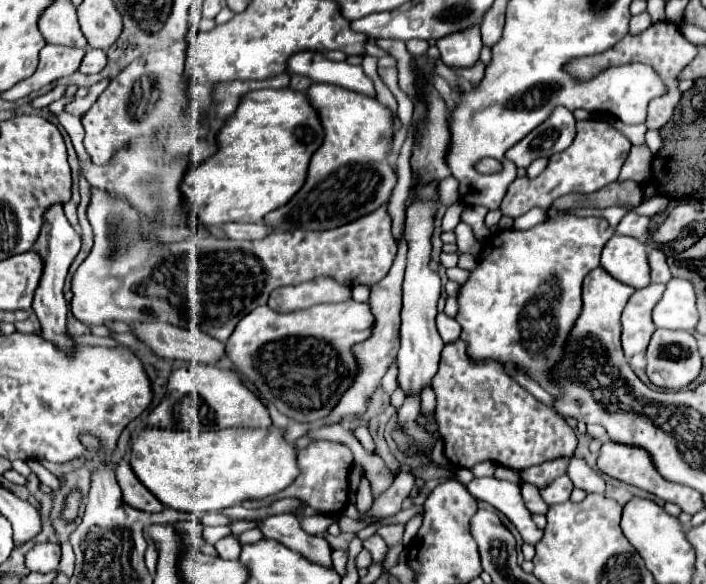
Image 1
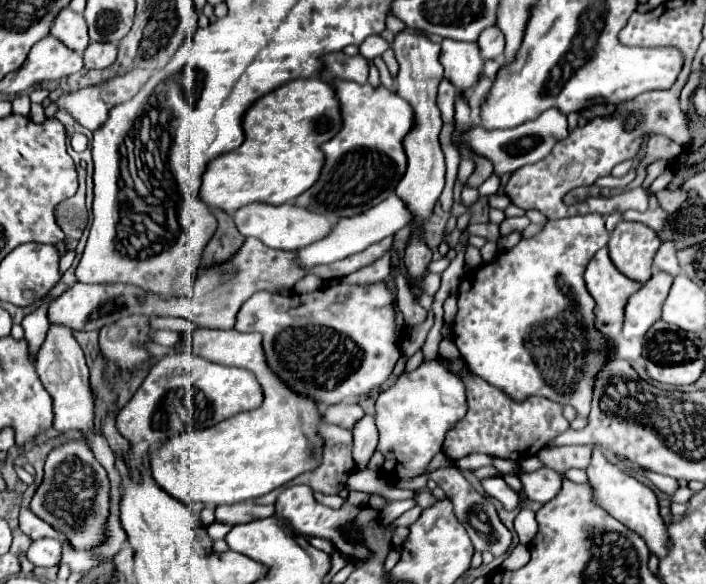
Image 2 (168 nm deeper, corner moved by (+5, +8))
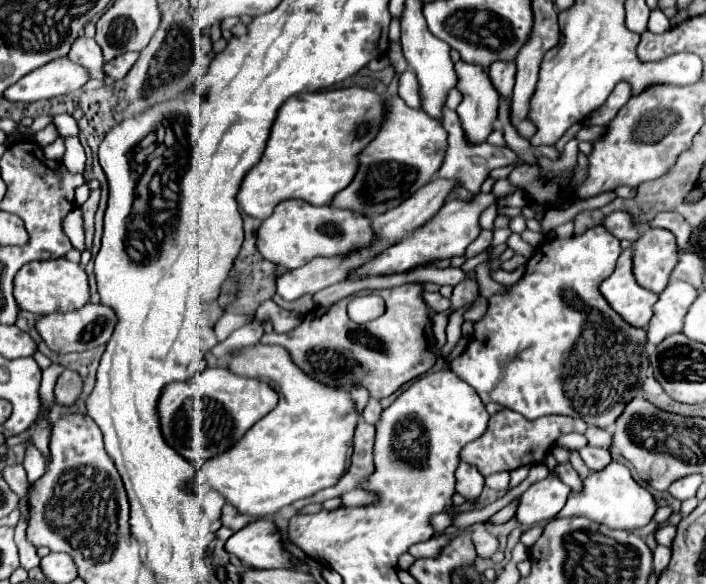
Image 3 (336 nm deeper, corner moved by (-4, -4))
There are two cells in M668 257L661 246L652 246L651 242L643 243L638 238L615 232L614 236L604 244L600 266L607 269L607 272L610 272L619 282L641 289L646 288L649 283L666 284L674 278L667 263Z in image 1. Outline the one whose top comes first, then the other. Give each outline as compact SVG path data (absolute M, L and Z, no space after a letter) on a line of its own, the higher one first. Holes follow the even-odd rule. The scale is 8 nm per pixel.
M614 233L608 242L604 244L600 258L600 266L607 269L616 280L628 284L636 289L646 288L651 281L651 270L649 265L650 250L653 248L651 242L643 243L638 238Z
M653 246L650 250L649 265L652 283L662 282L662 284L666 284L674 278L667 263L668 257L661 246Z

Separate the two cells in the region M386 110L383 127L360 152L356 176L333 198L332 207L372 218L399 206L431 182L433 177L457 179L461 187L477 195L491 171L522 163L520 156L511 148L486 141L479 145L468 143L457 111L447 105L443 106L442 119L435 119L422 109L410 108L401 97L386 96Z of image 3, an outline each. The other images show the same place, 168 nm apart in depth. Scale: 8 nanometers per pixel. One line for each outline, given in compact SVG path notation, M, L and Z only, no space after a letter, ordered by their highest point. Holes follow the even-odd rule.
M386 96L386 110L383 127L377 133L375 139L367 145L359 156L359 168L352 182L346 185L344 190L337 193L330 205L336 208L348 209L356 214L366 215L370 218L382 215L387 210L392 210L413 196L420 188L431 182L436 177L436 172L443 165L443 159L448 149L448 133L443 127L442 119L428 116L422 109L410 108L401 97Z
M444 105L442 109L442 123L448 133L448 149L443 159L443 165L436 172L436 177L457 179L460 181L461 187L467 189L473 195L477 195L480 193L483 181L490 177L491 171L502 166L512 164L518 166L522 163L520 156L511 148L495 146L486 141L479 145L468 143L457 111L451 110L447 105Z

